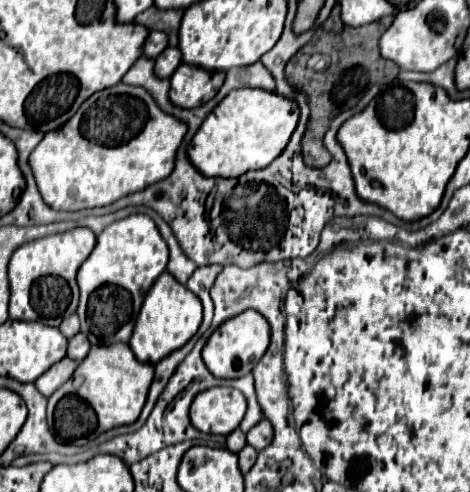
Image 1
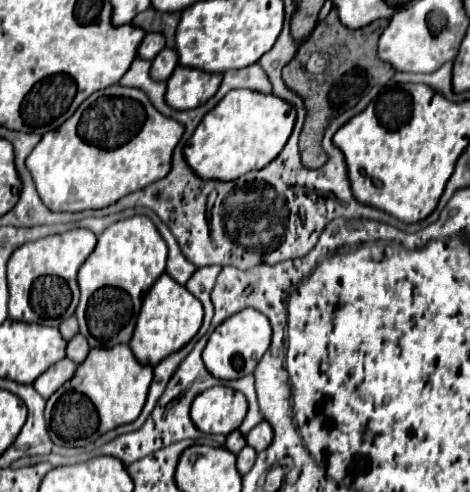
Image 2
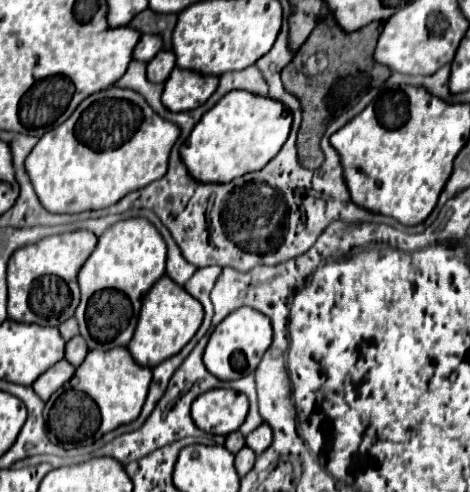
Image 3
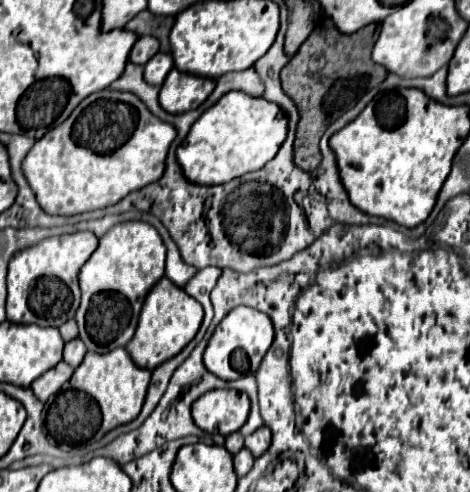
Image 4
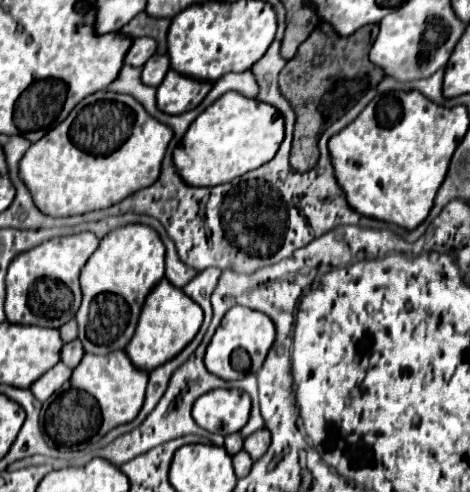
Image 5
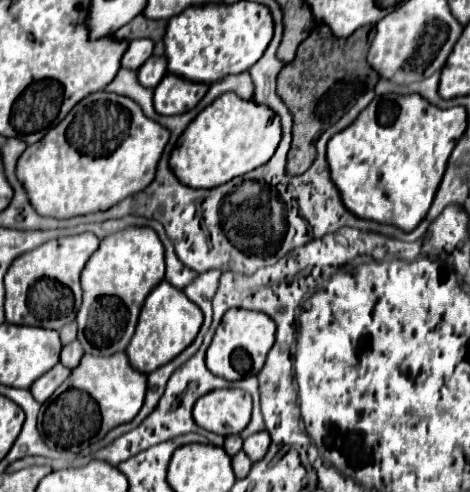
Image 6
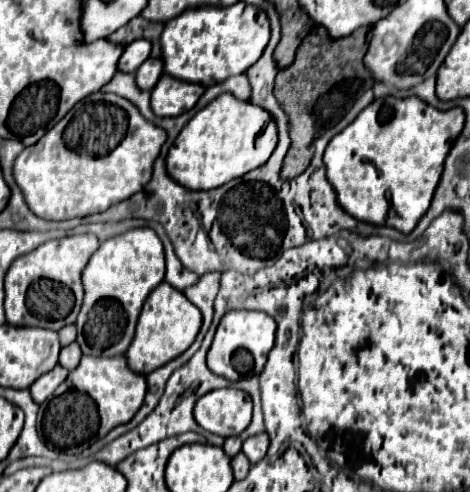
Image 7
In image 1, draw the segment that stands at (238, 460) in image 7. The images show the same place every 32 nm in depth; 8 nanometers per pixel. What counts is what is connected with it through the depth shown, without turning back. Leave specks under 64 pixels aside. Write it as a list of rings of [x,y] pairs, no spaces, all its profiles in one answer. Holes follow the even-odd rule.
[[[246,444],[246,446],[238,452],[238,464],[240,464],[240,470],[242,470],[244,474],[254,466],[256,456],[258,456],[258,450],[256,450],[254,446],[250,446],[250,444]]]

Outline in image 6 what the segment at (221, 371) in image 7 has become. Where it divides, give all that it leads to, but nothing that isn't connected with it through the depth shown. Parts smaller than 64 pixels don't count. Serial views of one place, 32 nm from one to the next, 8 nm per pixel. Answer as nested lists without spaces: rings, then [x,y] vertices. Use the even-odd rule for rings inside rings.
[[[244,308],[228,310],[220,326],[216,328],[212,344],[206,352],[208,370],[224,380],[242,380],[248,374],[258,374],[264,366],[268,350],[274,344],[274,332],[276,332],[276,326],[272,318],[266,316],[264,312],[244,310]]]

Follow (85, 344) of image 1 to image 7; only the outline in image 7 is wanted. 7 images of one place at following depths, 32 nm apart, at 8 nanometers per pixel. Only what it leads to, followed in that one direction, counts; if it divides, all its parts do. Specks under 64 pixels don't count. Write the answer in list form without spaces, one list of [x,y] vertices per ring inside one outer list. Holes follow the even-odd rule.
[[[76,342],[64,346],[62,352],[60,352],[60,364],[64,368],[68,368],[68,370],[74,370],[78,366],[80,358],[82,358],[82,350],[80,350],[80,346]]]

